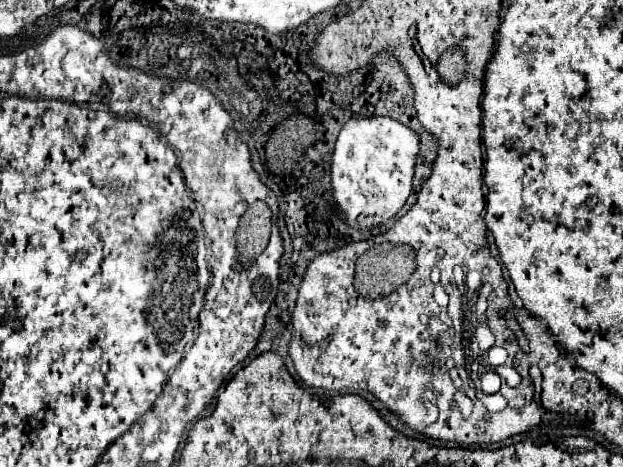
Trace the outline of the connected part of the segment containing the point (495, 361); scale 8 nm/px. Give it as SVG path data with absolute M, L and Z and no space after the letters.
M493 345L488 351L488 363L490 366L500 366L501 364L509 364L509 353L507 358L502 361L502 347L501 345Z

